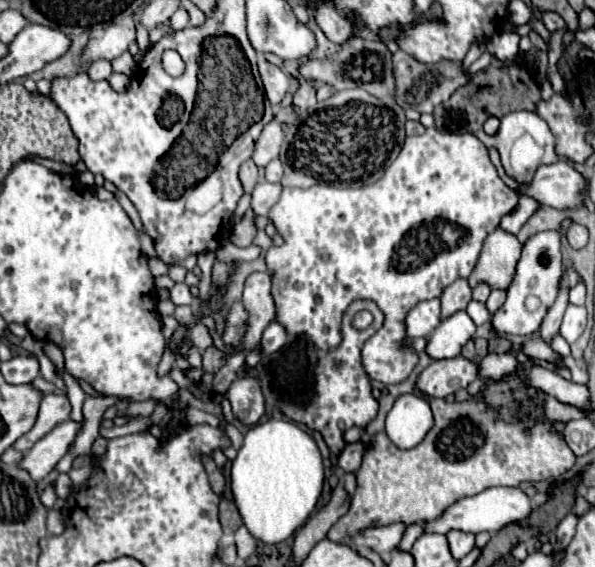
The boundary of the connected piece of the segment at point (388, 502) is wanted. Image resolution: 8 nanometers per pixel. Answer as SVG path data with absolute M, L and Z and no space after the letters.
M473 397L465 401L433 399L429 405L435 423L413 449L397 449L385 431L361 439L365 453L361 467L355 471L357 491L349 513L331 527L331 541L343 541L371 525L431 521L461 497L477 495L487 487L519 487L523 481L559 477L575 463L573 451L553 429L553 423L543 417L529 419L521 411L515 421L505 423L493 407Z

